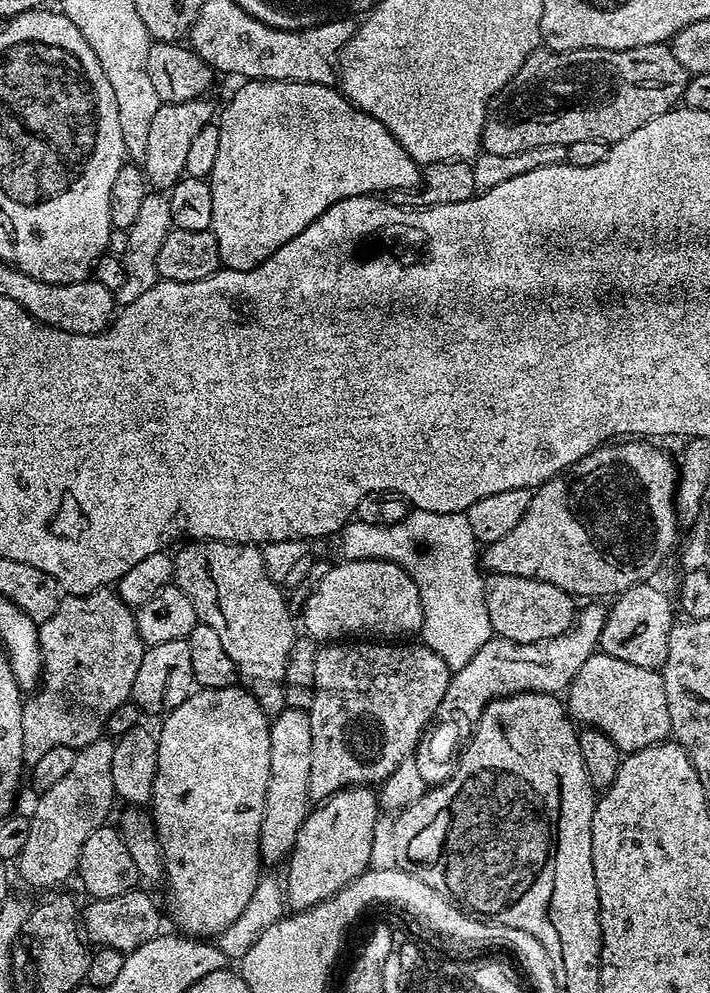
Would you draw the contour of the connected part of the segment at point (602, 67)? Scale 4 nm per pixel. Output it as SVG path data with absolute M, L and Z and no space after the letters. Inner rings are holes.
M667 43L634 46L630 50L570 50L551 52L540 46L522 62L518 74L498 94L492 97L480 143L490 154L522 154L534 146L573 144L602 140L615 142L626 138L638 126L646 126L654 118L671 112L681 103L690 74L674 58Z

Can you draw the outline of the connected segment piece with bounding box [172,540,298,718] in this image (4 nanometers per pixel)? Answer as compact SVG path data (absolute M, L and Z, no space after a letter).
M193 540L185 543L180 553L175 553L172 578L182 594L190 598L199 623L210 626L218 633L230 662L234 662L239 683L262 706L270 718L278 715L286 707L284 703L284 679L286 678L286 658L290 656L292 642L297 629L292 629L293 613L288 611L285 593L280 593L281 585L266 574L262 562L262 551L254 544L235 544L232 540Z

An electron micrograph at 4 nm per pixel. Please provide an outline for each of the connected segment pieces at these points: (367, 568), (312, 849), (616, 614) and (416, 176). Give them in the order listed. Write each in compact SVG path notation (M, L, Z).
M344 560L332 566L302 609L303 631L317 642L349 638L408 638L419 633L424 615L418 586L406 570L385 560Z
M368 786L342 788L309 811L286 861L288 877L282 880L289 909L303 910L321 904L368 871L373 863L376 819L380 815L382 809L377 793Z
M645 582L642 584L635 584L632 588L627 588L624 592L620 593L619 596L615 597L611 601L610 607L607 609L606 615L604 617L604 625L602 626L602 630L600 631L600 642L598 645L599 651L605 652L607 656L610 658L618 658L621 662L631 662L634 666L646 666L647 668L654 668L660 670L663 664L666 662L667 658L667 650L669 649L669 637L670 630L674 623L674 616L672 616L672 608L674 612L674 604L668 601L668 596L663 592L660 588L655 588L655 583Z
M250 80L241 85L241 88L229 98L224 113L221 116L219 113L218 155L210 177L214 194L214 218L210 231L214 234L214 238L218 238L220 263L224 268L233 268L239 272L254 270L259 264L266 262L266 258L270 258L270 254L274 254L274 250L286 246L286 242L290 242L290 238L302 234L302 230L306 230L306 226L310 226L310 222L314 222L314 218L318 218L326 209L334 206L334 202L345 200L351 196L388 194L384 192L396 192L399 188L414 187L413 189L415 189L421 183L421 165L416 164L414 158L410 158L410 154L406 154L406 150L394 138L394 134L390 134L390 130L386 130L386 126L382 126L382 122L378 122L378 118L366 114L360 108L353 108L349 100L344 97L343 92L335 87L310 82L290 82L289 80Z

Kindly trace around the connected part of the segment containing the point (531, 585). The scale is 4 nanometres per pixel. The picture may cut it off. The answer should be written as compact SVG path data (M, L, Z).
M494 572L485 579L484 593L493 633L503 640L513 640L519 644L558 638L572 627L578 611L577 601L569 592L558 590L558 586L534 578L518 578Z

